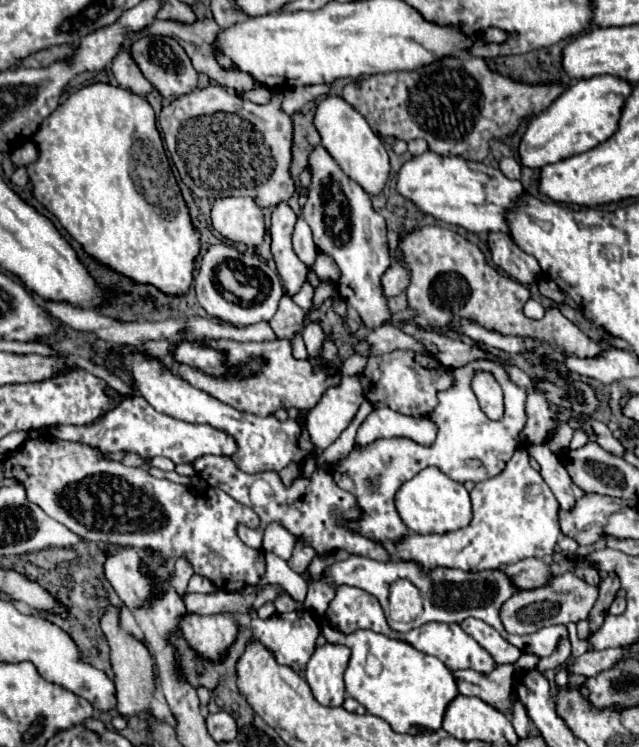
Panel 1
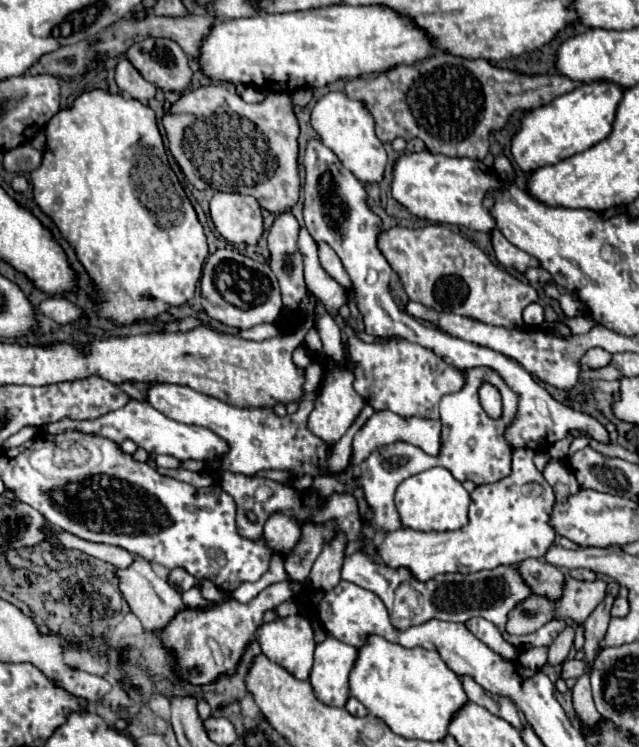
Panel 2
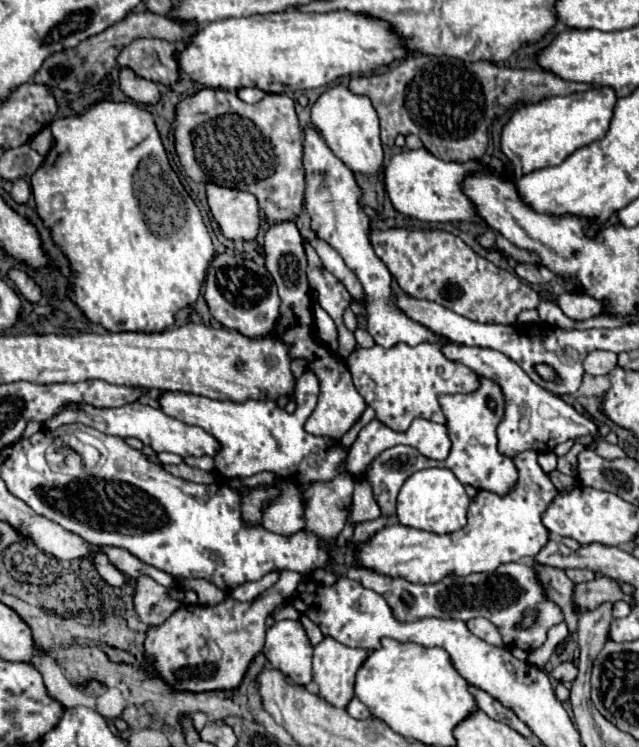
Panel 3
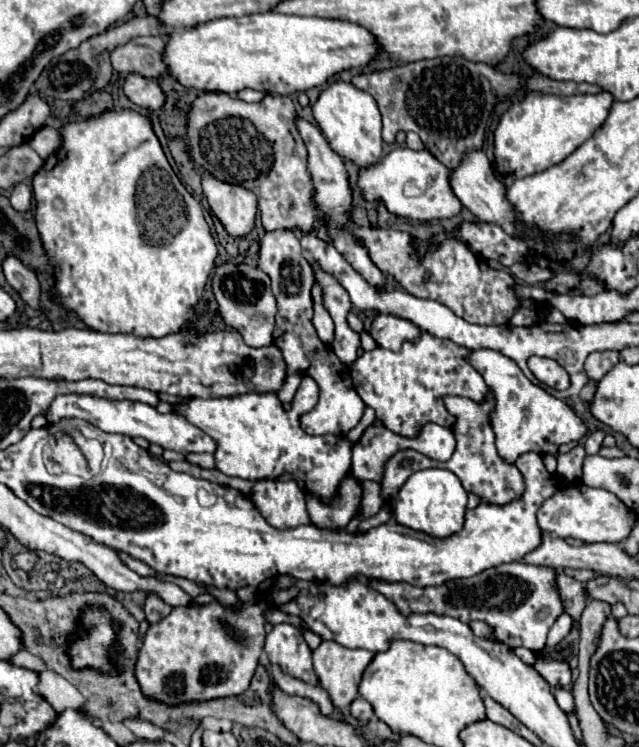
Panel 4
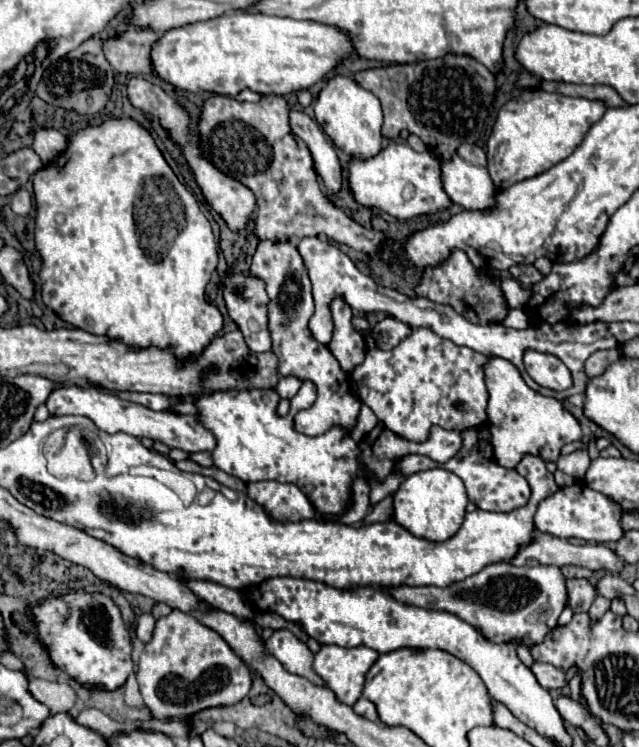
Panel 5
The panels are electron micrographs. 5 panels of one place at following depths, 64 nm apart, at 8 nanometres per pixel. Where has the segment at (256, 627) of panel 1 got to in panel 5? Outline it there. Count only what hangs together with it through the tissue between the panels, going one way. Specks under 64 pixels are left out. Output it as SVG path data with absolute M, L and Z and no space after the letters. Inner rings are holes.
M274 630L274 634L264 642L264 648L288 672L304 676L316 686L324 686L324 680L320 680L320 676L312 670L312 652L290 630Z

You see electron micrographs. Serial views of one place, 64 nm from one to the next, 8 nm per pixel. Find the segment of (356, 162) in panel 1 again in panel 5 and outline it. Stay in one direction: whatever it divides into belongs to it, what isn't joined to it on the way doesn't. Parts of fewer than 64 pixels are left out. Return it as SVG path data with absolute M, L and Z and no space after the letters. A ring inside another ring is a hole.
M334 76L328 80L324 90L318 94L314 104L314 116L320 128L330 136L336 148L356 160L366 160L382 150L382 108L376 96L360 88L354 80L346 76Z

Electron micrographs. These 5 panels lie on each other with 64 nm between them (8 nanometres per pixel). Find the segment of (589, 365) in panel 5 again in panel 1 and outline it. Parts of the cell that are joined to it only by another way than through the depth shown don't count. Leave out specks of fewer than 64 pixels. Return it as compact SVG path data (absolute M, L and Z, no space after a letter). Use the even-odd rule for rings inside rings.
M424 226L422 230L404 234L390 256L406 260L410 270L410 286L406 290L408 306L414 310L412 322L420 328L448 332L454 330L450 326L452 320L462 318L500 334L536 338L552 348L560 348L576 356L598 356L602 350L574 322L562 316L556 306L546 310L540 320L526 318L522 306L528 300L528 288L504 274L500 276L500 272L484 260L480 248L458 232L440 226Z

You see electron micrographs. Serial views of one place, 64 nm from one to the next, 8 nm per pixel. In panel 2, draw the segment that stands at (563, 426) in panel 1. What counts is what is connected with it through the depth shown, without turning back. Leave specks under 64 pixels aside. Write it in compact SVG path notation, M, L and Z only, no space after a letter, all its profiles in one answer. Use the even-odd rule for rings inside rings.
M568 434L566 438L562 438L562 440L554 442L554 444L548 448L548 454L550 454L552 458L556 458L556 460L566 458L566 456L568 456L568 446L570 446L572 438L574 438L574 436L572 436L572 434Z

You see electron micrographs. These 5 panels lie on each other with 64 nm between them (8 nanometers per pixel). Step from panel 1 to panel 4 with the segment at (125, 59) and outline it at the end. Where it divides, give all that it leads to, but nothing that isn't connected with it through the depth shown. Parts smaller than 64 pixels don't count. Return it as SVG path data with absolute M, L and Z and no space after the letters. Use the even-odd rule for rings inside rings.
M128 74L126 80L124 80L124 86L122 86L124 94L138 106L142 108L150 108L150 110L156 110L156 108L162 108L166 96L164 92L160 90L158 82L154 80L148 80L140 74Z

